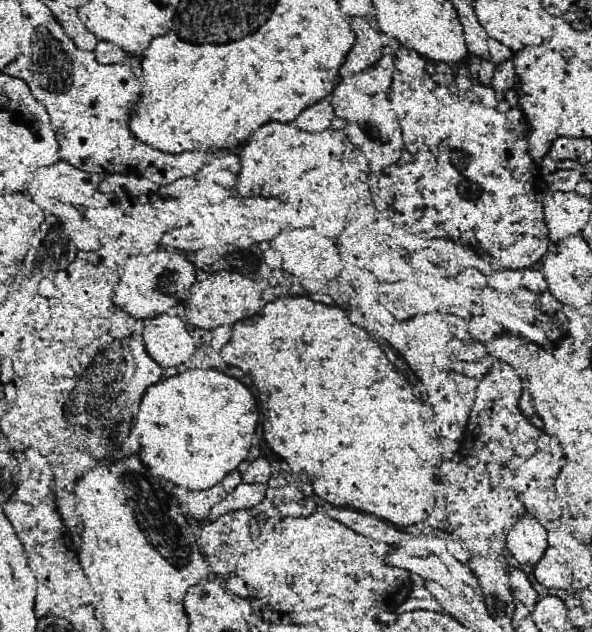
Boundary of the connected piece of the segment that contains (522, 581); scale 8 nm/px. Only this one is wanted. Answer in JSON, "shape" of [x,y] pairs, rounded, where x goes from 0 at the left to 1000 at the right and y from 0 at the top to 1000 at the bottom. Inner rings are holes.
{"shape":[[[870,899],[870,902],[863,902],[856,908],[856,927],[860,927],[867,946],[873,953],[890,956],[890,959],[900,959],[907,953],[907,946],[910,946],[904,930],[894,921],[894,911],[883,902],[877,902],[877,899]]]}

